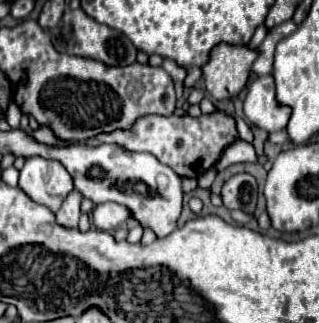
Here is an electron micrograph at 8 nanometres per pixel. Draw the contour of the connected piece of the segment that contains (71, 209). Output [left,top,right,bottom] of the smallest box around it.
[57,191,81,229]

